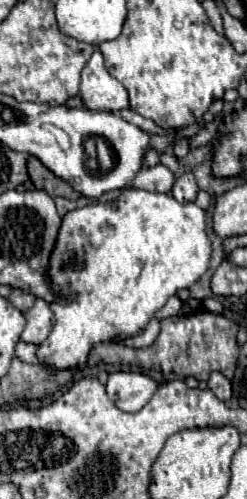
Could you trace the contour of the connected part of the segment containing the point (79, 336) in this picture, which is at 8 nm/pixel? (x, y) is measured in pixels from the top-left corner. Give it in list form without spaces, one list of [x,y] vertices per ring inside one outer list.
[[[124,188],[112,202],[82,206],[68,212],[62,218],[62,228],[48,266],[52,288],[62,290],[62,296],[56,304],[50,304],[56,324],[50,336],[38,346],[38,356],[54,370],[86,364],[92,344],[144,330],[154,312],[160,310],[176,290],[190,288],[208,270],[210,256],[212,242],[208,238],[206,212],[194,202],[180,204],[172,194]]]

